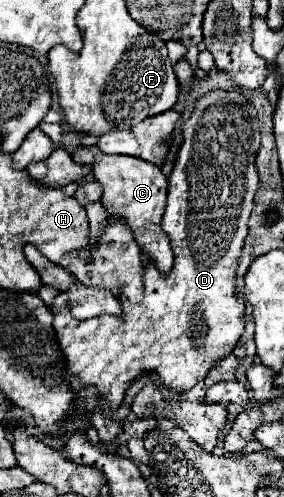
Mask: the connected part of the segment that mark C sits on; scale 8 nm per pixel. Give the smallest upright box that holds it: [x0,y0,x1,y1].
[73,146,173,274]

